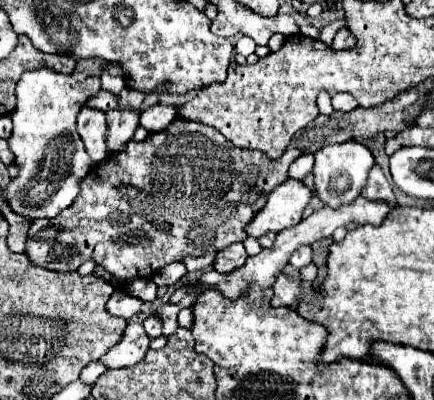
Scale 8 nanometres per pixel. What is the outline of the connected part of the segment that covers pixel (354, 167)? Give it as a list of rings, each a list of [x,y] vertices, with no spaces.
[[[347,140],[343,144],[331,144],[315,152],[315,166],[313,166],[313,176],[315,176],[315,194],[317,198],[331,208],[339,208],[345,204],[351,204],[363,190],[369,178],[369,170],[375,166],[375,158],[369,152],[369,148],[361,142]]]

